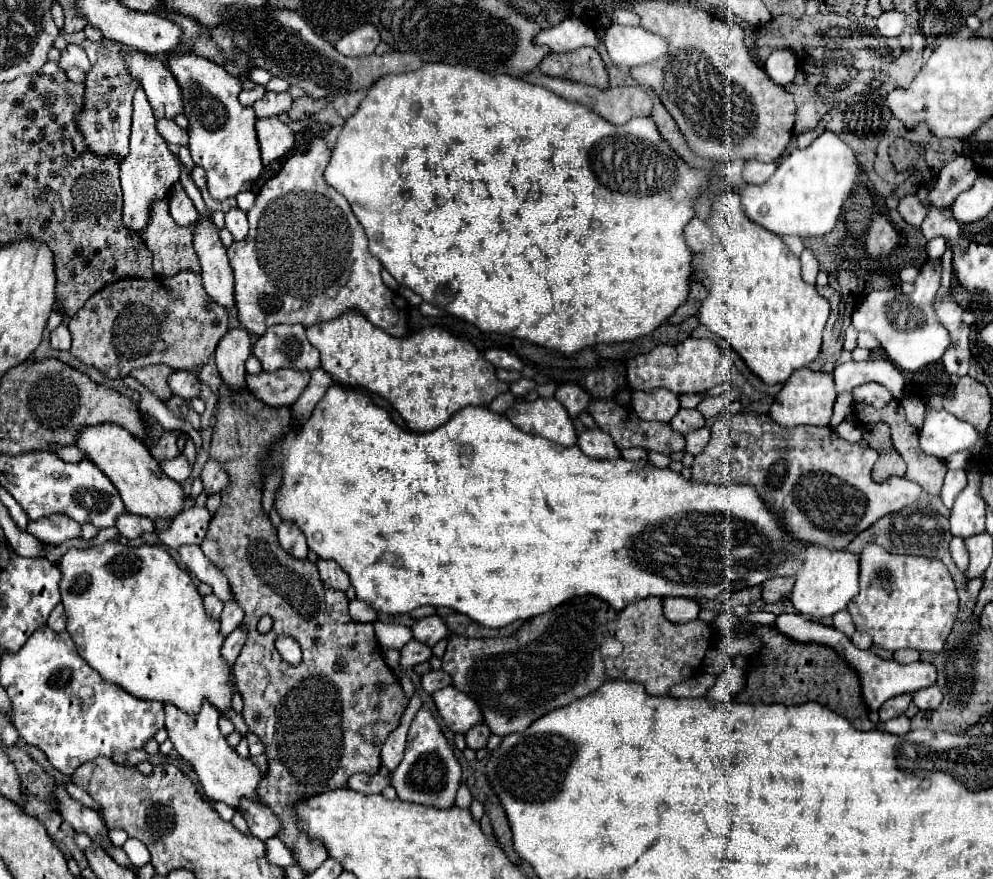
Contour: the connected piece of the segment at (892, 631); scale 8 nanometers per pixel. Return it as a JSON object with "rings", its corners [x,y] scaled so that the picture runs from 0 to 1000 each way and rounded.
{"rings":[[[873,620],[867,629],[867,672],[853,693],[859,700],[863,718],[879,725],[879,732],[891,741],[911,736],[944,743],[950,738],[964,700],[964,672],[954,645],[946,636],[919,631],[897,631],[885,620]]]}

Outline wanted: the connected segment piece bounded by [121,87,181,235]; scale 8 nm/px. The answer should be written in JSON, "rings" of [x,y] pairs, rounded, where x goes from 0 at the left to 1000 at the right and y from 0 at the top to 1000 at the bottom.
{"rings":[[[142,99],[136,104],[134,110],[134,147],[132,147],[132,172],[122,185],[122,215],[124,215],[124,254],[134,265],[142,267],[142,263],[148,258],[150,251],[150,238],[154,226],[162,226],[164,222],[170,222],[172,213],[182,201],[182,185],[180,181],[170,172],[168,160],[158,149],[158,138],[154,131],[154,124],[150,122],[150,115],[146,113],[146,106]]]}

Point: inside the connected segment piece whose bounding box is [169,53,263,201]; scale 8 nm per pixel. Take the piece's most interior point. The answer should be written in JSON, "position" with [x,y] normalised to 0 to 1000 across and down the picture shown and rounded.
{"position":[224,158]}

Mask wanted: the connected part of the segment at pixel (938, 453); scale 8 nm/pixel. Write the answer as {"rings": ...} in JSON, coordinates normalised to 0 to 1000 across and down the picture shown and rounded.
{"rings":[[[932,468],[932,481],[925,493],[927,511],[946,522],[954,522],[958,515],[968,511],[980,511],[984,502],[984,490],[966,479],[954,468]]]}

